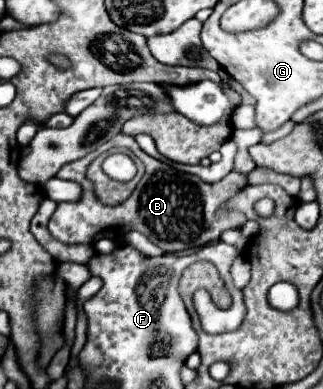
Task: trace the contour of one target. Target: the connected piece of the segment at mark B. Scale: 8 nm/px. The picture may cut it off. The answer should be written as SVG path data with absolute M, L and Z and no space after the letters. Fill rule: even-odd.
M125 134L113 136L109 142L105 142L103 146L99 146L85 158L63 166L57 176L63 180L83 184L83 194L80 200L57 204L57 210L53 212L53 216L49 220L49 230L53 232L53 236L57 240L61 240L65 244L95 244L101 238L121 240L127 232L137 230L137 232L145 234L153 244L161 246L165 252L183 252L189 248L201 248L209 242L217 242L225 230L239 230L247 222L247 218L243 214L219 212L219 206L225 200L229 200L229 196L237 194L239 190L249 186L247 174L231 172L223 180L219 180L215 184L207 184L197 176L175 172L169 164L147 156L137 146L137 142ZM109 148L129 148L145 164L145 178L141 178L141 182L137 184L133 194L117 206L101 204L95 196L93 184L85 176L89 162L93 162L99 154L107 152Z

